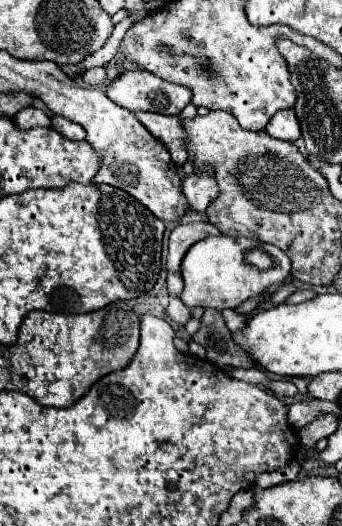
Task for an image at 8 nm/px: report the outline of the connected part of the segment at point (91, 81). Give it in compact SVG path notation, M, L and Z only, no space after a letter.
M95 67L95 69L89 69L89 71L85 71L81 77L83 77L83 81L85 81L87 85L93 85L93 87L97 87L97 85L101 85L101 83L105 81L105 75L107 75L105 67Z

